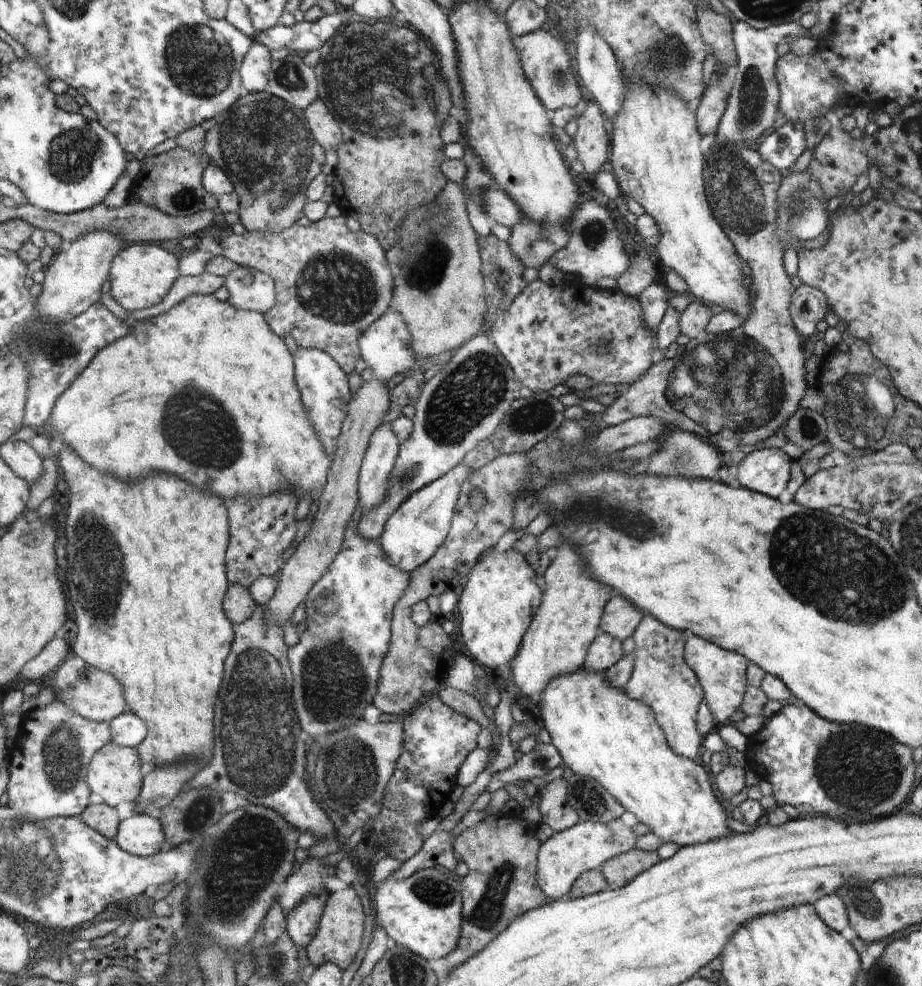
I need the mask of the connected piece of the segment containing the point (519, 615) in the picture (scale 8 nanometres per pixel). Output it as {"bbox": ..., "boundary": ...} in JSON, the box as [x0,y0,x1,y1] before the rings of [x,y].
{"bbox":[458,549,542,671],"boundary":[[[516,549],[507,552],[482,552],[468,574],[468,581],[458,592],[460,636],[464,647],[478,665],[500,671],[519,653],[523,637],[542,601],[534,568]]]}

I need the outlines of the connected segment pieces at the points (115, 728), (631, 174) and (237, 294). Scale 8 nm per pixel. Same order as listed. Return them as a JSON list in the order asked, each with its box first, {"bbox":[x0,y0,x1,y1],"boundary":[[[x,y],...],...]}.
[{"bbox":[110,711,150,747],"boundary":[[[127,711],[110,722],[113,741],[124,747],[140,747],[149,736],[150,726],[137,713]]]},{"bbox":[574,21,750,318],"boundary":[[[582,21],[579,24],[579,29],[575,36],[574,51],[576,52],[576,68],[579,69],[580,80],[583,81],[585,91],[589,92],[591,99],[595,99],[596,103],[600,104],[600,108],[609,115],[609,120],[613,124],[611,145],[612,156],[609,167],[616,178],[622,199],[638,202],[638,204],[644,208],[644,212],[648,214],[650,218],[654,218],[654,222],[656,222],[656,226],[658,226],[661,236],[660,243],[656,248],[656,252],[658,252],[658,256],[660,257],[659,264],[670,268],[670,270],[674,270],[674,272],[678,273],[678,275],[686,281],[686,284],[688,285],[687,294],[692,297],[692,300],[701,301],[710,308],[712,305],[723,306],[725,309],[731,309],[746,318],[749,313],[744,313],[744,308],[748,306],[750,298],[748,298],[748,290],[746,290],[744,284],[742,284],[742,272],[740,272],[742,264],[738,262],[736,250],[732,248],[732,244],[730,244],[730,240],[726,238],[724,230],[720,228],[719,222],[714,220],[715,216],[712,216],[713,212],[710,212],[710,206],[708,206],[708,200],[706,200],[706,194],[704,194],[704,178],[702,178],[702,174],[704,174],[704,172],[702,172],[702,170],[704,170],[704,154],[702,154],[702,150],[700,150],[700,129],[697,118],[694,115],[691,115],[689,104],[681,99],[679,95],[673,95],[666,89],[662,89],[661,87],[651,89],[648,85],[641,83],[634,77],[630,77],[629,79],[624,78],[624,72],[622,72],[619,67],[617,58],[610,49],[610,46],[603,40],[602,36],[597,34],[594,26],[591,26],[587,21]]]},{"bbox":[225,266,277,314],"boundary":[[[239,266],[229,274],[225,286],[230,292],[229,300],[236,309],[264,314],[277,304],[273,278],[254,268]]]}]

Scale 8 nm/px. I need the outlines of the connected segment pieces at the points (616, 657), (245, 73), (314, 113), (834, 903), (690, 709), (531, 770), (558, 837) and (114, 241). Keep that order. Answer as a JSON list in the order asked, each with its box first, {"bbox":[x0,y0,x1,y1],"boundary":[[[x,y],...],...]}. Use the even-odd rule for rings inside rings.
[{"bbox":[583,633,622,672],"boundary":[[[601,633],[587,652],[583,668],[595,672],[606,672],[622,658],[621,641],[618,638],[613,638],[610,634]]]},{"bbox":[240,42,271,93],"boundary":[[[253,42],[250,51],[244,56],[240,74],[248,93],[262,92],[267,89],[271,68],[271,51],[263,44]]]},{"bbox":[304,98,342,151],"boundary":[[[319,98],[304,110],[308,124],[311,125],[311,134],[315,140],[328,151],[335,151],[342,142],[340,126],[336,124],[336,117],[327,109]]]},{"bbox":[812,894,857,940],"boundary":[[[828,894],[816,900],[812,905],[819,917],[835,932],[842,933],[848,940],[854,940],[857,937],[855,930],[851,927],[848,920],[847,908],[844,901],[839,896]]]},{"bbox":[623,615,706,761],"boundary":[[[644,615],[633,633],[635,666],[623,691],[628,697],[642,701],[655,710],[656,721],[666,734],[666,742],[679,756],[696,761],[700,756],[702,734],[698,730],[698,711],[706,694],[696,674],[684,661],[686,642],[693,636],[690,630],[674,629],[651,615]]]},{"bbox":[493,744,563,785],"boundary":[[[536,744],[534,750],[524,754],[520,760],[507,770],[493,774],[499,785],[517,781],[531,781],[542,778],[563,765],[563,759],[552,744]]]},{"bbox":[539,812,639,900],"boundary":[[[626,812],[621,818],[604,823],[581,821],[567,831],[550,836],[539,849],[540,884],[544,884],[546,896],[550,900],[566,898],[581,875],[600,870],[608,860],[635,850],[636,840],[639,837],[633,832],[633,827],[637,823],[637,819],[630,812]]]},{"bbox":[39,231,128,323],"boundary":[[[99,231],[87,238],[64,246],[52,262],[45,268],[47,279],[43,293],[39,297],[39,318],[57,323],[72,323],[90,308],[100,303],[104,292],[102,286],[110,281],[114,260],[128,247],[121,235],[109,231]]]}]

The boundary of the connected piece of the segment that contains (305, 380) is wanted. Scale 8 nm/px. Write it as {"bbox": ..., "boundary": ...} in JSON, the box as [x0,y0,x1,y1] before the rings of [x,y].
{"bbox":[295,347,353,455],"boundary":[[[299,347],[295,363],[296,382],[306,406],[308,419],[319,434],[319,442],[327,450],[327,454],[334,455],[348,416],[348,404],[353,400],[347,375],[329,355],[316,348]]]}

